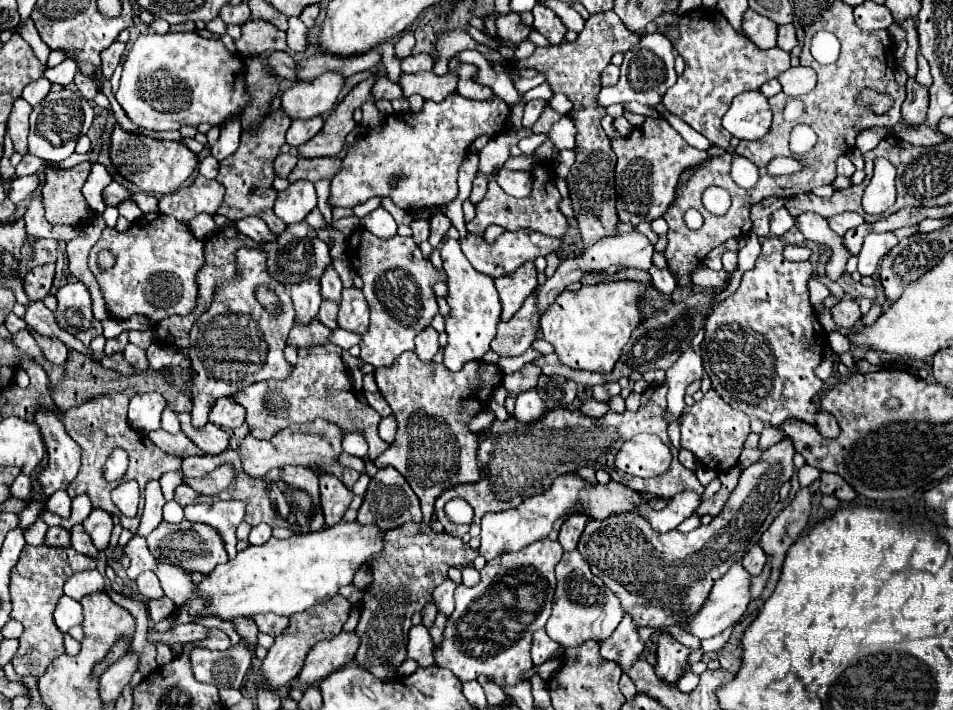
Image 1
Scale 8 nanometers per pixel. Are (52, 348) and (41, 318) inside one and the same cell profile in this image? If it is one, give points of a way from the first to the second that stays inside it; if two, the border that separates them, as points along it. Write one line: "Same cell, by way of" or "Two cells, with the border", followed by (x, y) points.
Two cells, with the border (28, 328), (34, 329), (38, 334), (44, 335), (45, 337), (60, 339), (70, 349)

